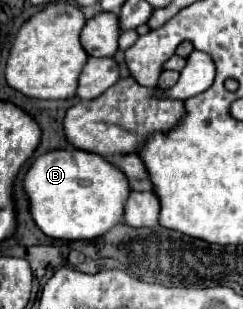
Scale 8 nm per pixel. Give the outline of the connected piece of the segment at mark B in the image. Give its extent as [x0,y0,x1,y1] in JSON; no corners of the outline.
[22,149,130,241]

